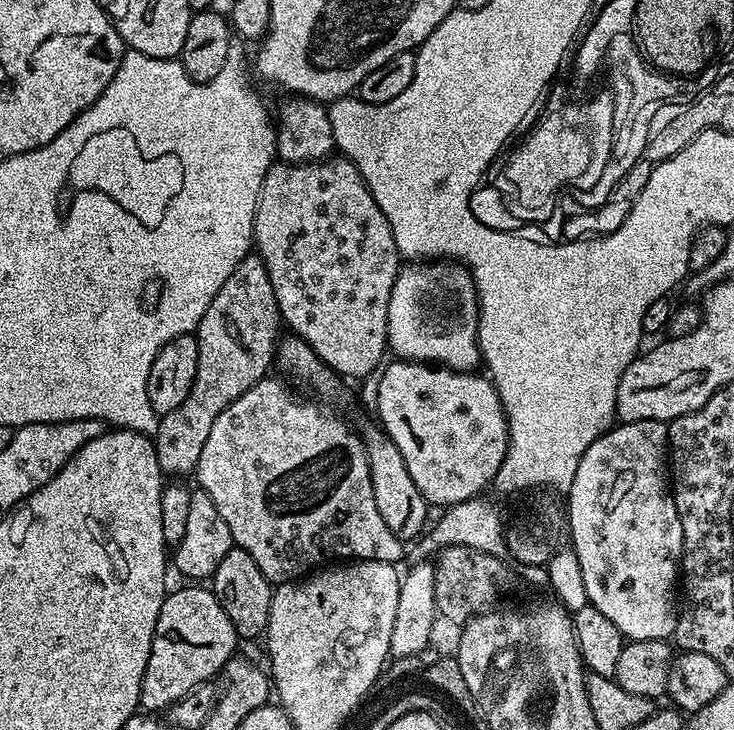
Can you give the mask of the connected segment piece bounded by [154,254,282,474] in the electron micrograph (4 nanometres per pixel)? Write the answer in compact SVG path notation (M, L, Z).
M250 254L238 262L234 274L230 274L222 290L214 294L214 302L210 302L206 314L202 314L202 322L196 327L194 335L198 342L198 370L190 386L190 394L186 394L186 402L182 402L182 406L174 406L174 410L160 416L160 425L154 437L161 473L195 473L198 458L202 458L202 446L206 446L206 438L210 435L210 426L214 426L214 418L218 418L226 406L246 394L250 386L269 375L268 367L271 369L274 364L280 328L282 329L282 321L278 302L274 298L274 286L270 286L270 274L266 274L262 258L258 254Z

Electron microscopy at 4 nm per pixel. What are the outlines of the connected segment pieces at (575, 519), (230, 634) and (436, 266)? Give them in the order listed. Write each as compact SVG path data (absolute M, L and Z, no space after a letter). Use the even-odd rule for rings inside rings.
M635 420L629 424L617 423L601 434L594 443L580 456L578 474L574 474L574 482L566 493L568 509L568 530L570 547L576 553L578 566L582 566L582 582L586 582L588 602L593 604L628 640L668 640L675 633L676 617L678 615L678 569L682 564L684 554L684 539L682 538L682 522L678 518L676 503L672 497L670 483L670 453L668 451L668 424L662 420Z
M184 586L177 592L169 591L162 602L152 639L146 674L142 678L140 708L156 714L178 702L190 690L209 683L224 671L224 665L233 659L238 645L234 626L226 618L226 610L208 586Z
M408 262L401 267L394 282L394 290L390 292L390 310L388 311L388 347L401 360L415 360L433 366L450 368L453 372L470 372L481 363L480 345L476 343L478 326L480 325L480 305L476 295L476 284L472 273L461 263L452 262Z

